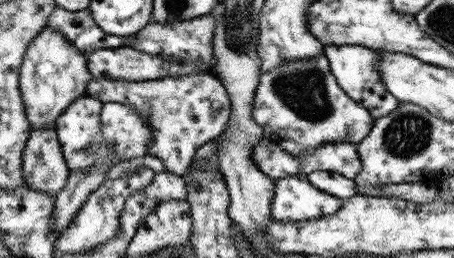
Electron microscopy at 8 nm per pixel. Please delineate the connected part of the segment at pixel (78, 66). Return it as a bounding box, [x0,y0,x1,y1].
[19,27,93,130]

